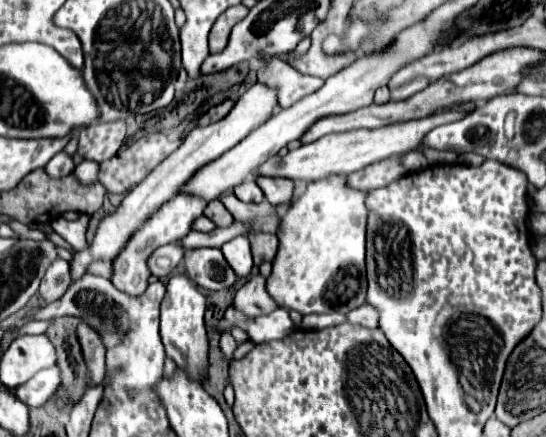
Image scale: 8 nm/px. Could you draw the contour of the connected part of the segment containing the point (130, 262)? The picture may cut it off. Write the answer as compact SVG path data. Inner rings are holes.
M178 194L174 196L170 202L166 202L160 210L156 210L156 214L152 214L144 226L130 238L130 242L126 244L126 248L118 254L118 258L114 260L114 276L112 276L112 284L128 294L128 296L140 296L144 294L146 286L148 286L148 276L150 270L146 266L146 258L160 246L176 242L180 238L184 238L184 234L188 234L192 230L192 222L204 214L204 208L208 206L208 200L190 196L190 194Z

